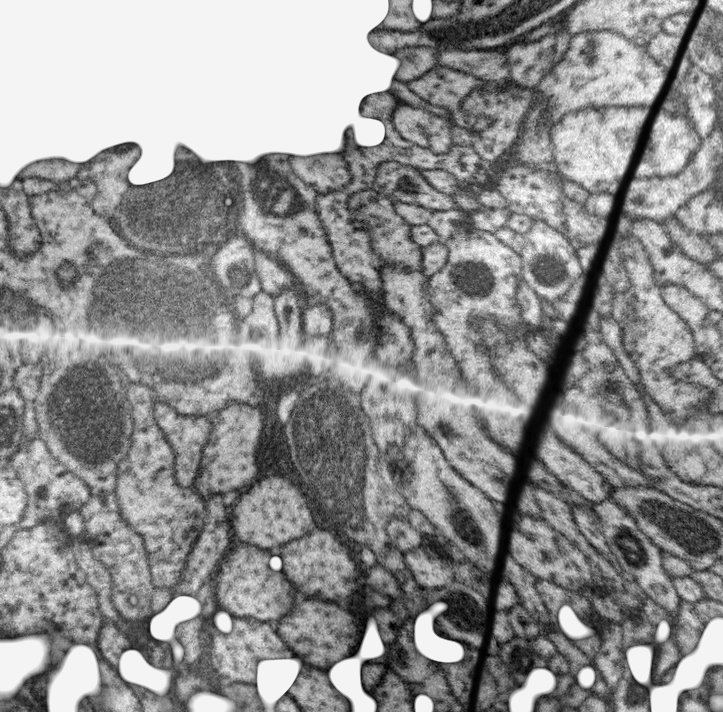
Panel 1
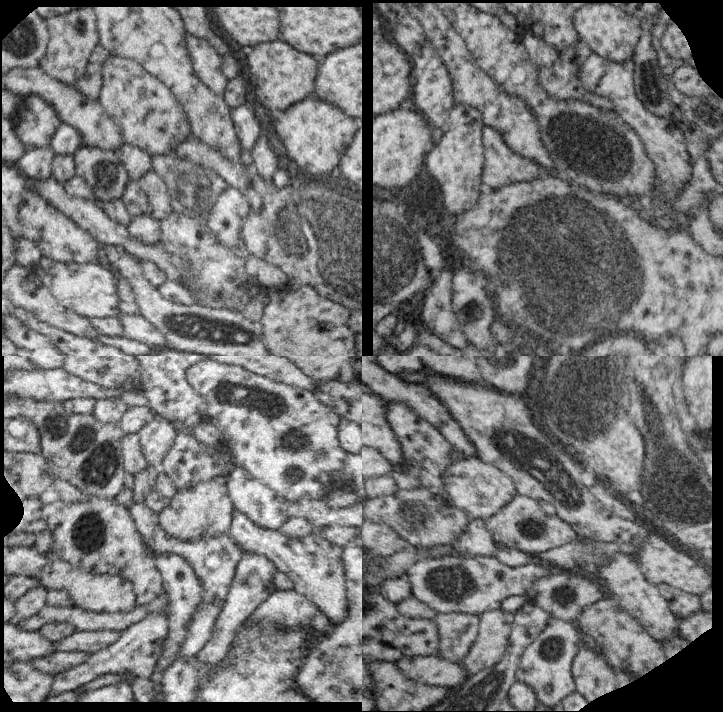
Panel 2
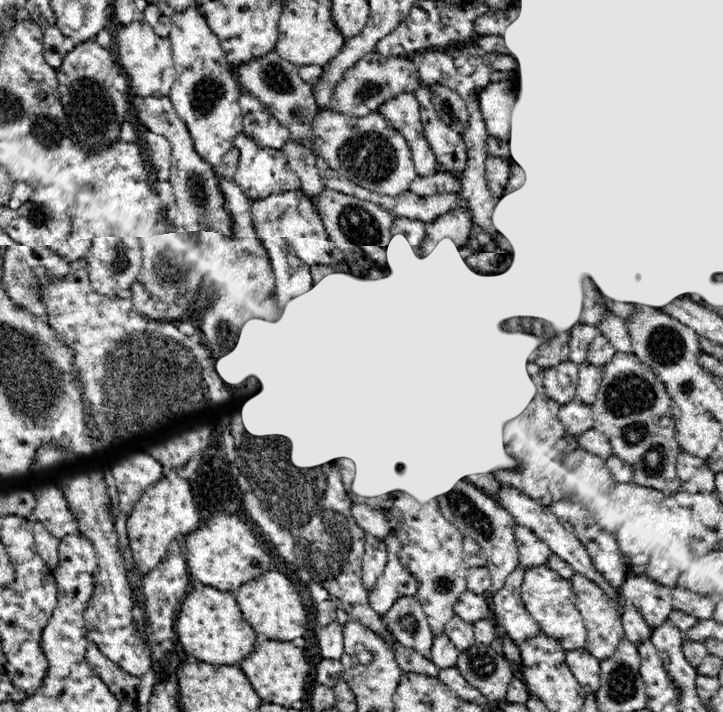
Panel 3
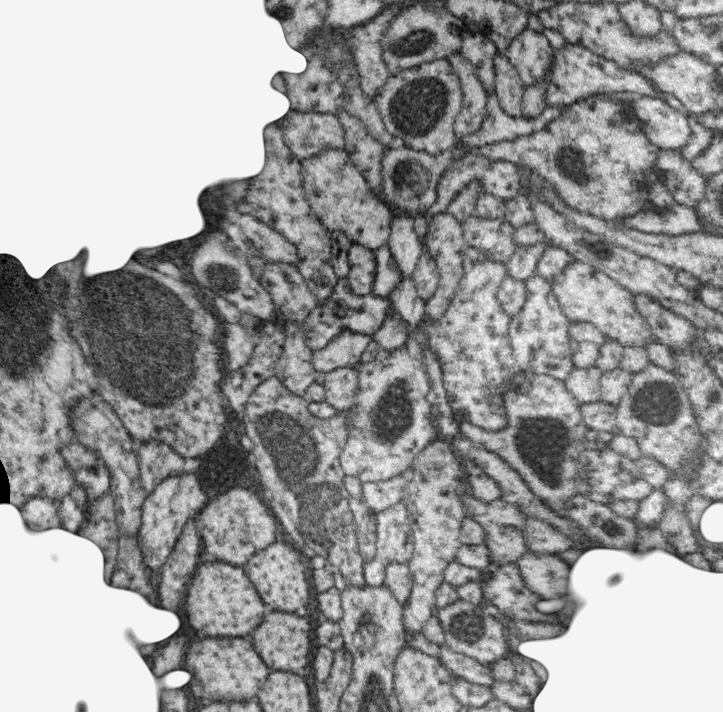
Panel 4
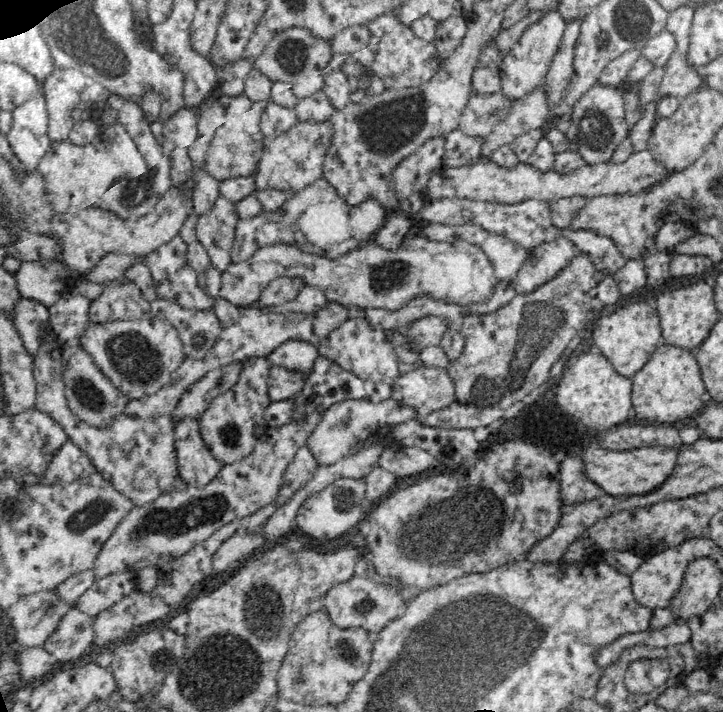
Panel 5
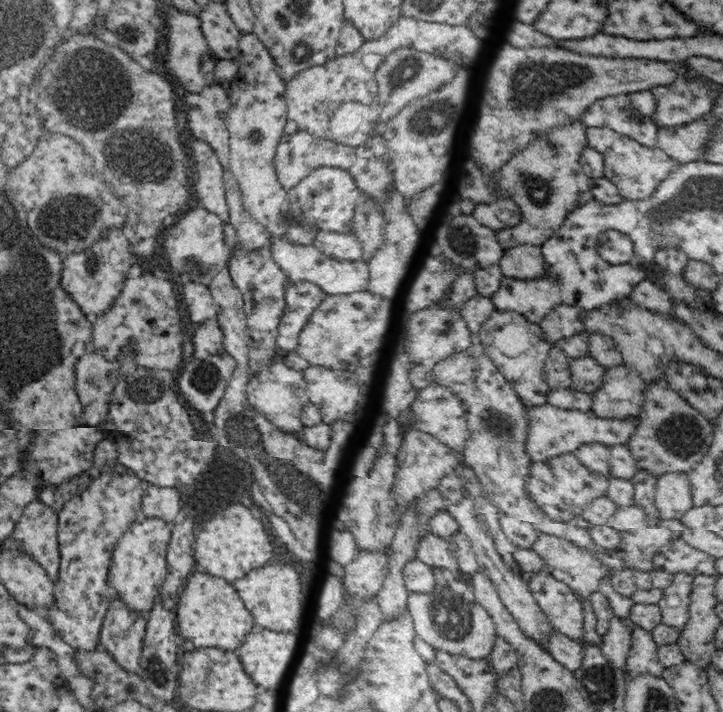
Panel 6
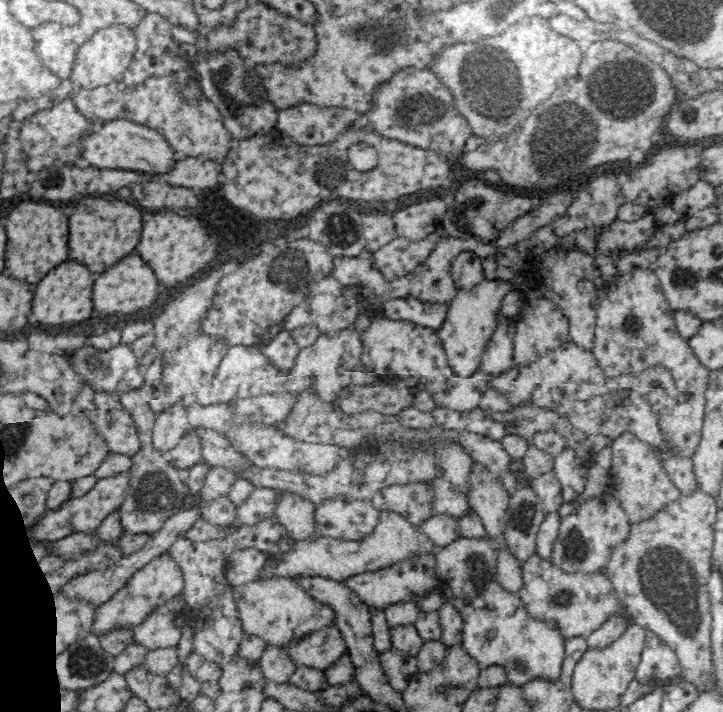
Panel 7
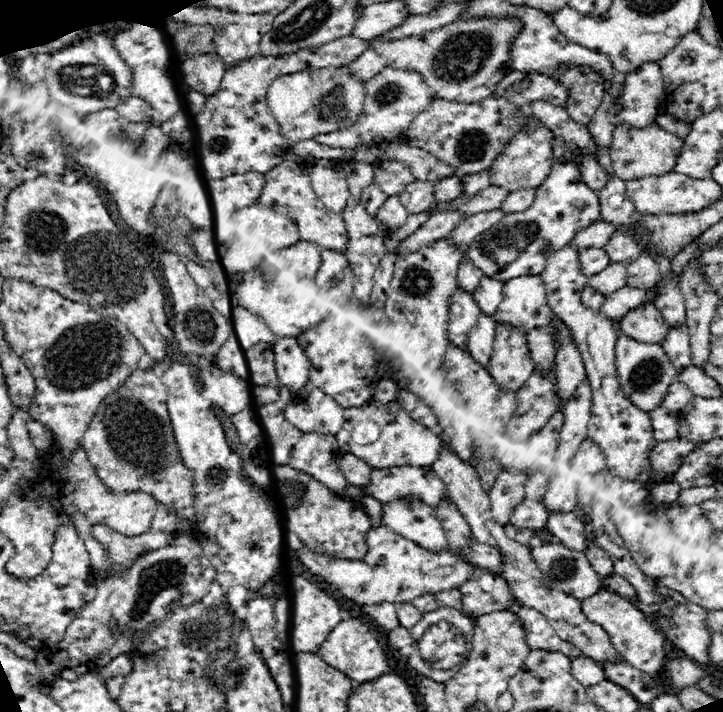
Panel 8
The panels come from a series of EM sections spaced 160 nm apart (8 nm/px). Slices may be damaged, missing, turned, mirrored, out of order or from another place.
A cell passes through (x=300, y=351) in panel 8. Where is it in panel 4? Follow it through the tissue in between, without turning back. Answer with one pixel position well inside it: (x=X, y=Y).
(x=342, y=312)

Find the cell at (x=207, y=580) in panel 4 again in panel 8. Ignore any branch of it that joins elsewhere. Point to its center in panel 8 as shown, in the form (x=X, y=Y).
(x=308, y=691)

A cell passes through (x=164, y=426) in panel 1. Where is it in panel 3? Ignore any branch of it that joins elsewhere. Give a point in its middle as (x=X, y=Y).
(x=132, y=470)

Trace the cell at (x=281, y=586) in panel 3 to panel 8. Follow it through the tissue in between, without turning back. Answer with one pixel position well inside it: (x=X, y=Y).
(x=353, y=647)

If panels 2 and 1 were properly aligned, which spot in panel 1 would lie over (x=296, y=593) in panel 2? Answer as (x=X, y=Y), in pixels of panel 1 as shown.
(x=564, y=180)

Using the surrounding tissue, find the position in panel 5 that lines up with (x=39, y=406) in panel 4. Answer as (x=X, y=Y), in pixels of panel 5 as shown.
(x=547, y=610)

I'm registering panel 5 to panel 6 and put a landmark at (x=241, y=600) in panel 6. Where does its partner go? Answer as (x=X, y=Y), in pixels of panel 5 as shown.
(x=651, y=370)

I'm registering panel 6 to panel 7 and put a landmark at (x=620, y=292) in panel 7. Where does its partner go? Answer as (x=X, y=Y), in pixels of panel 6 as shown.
(x=302, y=117)

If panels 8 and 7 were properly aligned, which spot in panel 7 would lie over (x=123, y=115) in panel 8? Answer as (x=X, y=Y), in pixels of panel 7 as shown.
(x=692, y=211)

